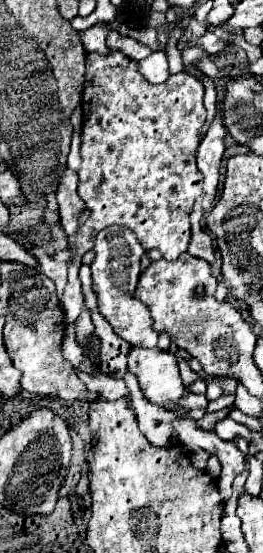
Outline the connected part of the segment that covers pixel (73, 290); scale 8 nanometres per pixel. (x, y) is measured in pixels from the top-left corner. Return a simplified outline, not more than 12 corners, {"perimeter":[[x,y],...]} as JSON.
{"perimeter":[[76,259],[68,263],[68,285],[60,299],[66,319],[74,323],[84,297]]}

